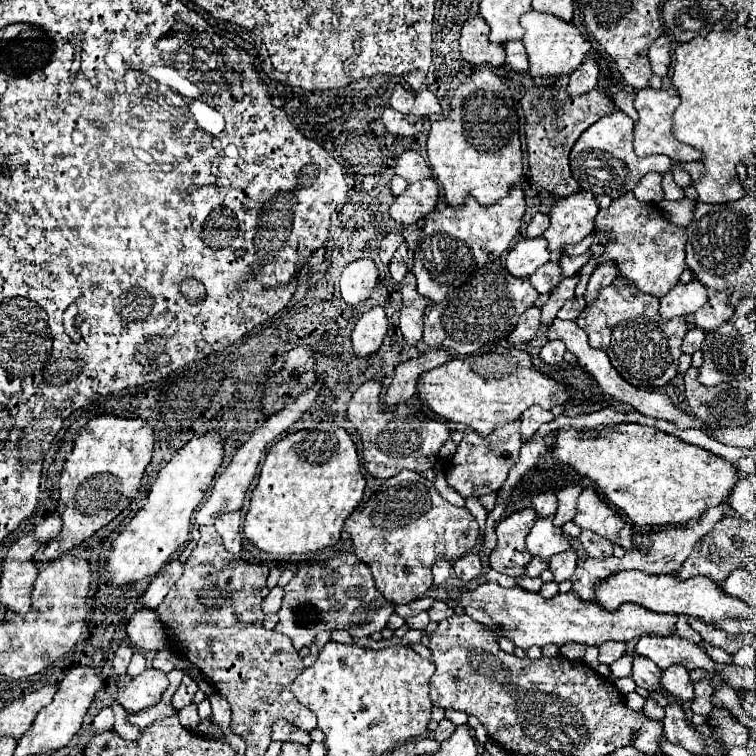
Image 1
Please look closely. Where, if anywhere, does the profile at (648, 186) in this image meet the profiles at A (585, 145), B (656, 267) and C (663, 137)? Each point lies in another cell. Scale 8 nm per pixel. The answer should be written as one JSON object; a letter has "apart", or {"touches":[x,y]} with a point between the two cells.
{"A":{"touches":[644,176]},"B":{"touches":[643,202]},"C":"apart"}

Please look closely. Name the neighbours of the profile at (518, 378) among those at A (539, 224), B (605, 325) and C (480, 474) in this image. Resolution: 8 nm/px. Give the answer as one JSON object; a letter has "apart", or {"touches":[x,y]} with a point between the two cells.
{"A":"apart","B":"apart","C":{"touches":[492,430]}}

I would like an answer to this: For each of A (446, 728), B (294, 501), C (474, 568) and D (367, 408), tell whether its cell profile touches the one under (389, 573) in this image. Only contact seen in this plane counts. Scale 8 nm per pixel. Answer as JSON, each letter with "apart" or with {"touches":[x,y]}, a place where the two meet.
{"A":"apart","B":{"touches":[349,515]},"C":{"touches":[461,556]},"D":{"touches":[402,470]}}

